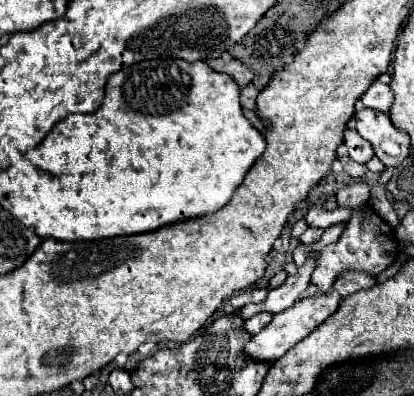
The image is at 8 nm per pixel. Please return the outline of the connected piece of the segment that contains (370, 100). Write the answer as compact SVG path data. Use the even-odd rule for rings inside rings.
M374 80L370 84L370 88L362 94L362 102L366 108L374 108L374 110L380 110L380 112L388 112L392 102L394 102L394 94L392 94L392 88Z

